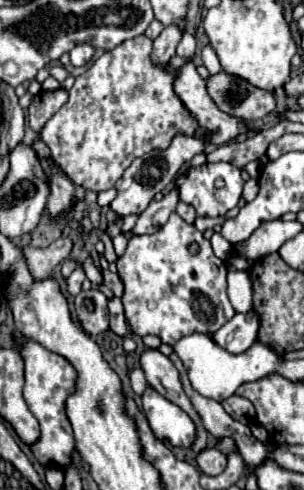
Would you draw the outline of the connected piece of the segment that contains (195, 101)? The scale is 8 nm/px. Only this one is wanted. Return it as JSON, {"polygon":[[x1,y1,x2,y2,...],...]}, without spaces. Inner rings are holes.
{"polygon":[[192,62,180,68,180,76,176,78,174,88,180,100,184,100,186,108,198,118,200,128,210,134,212,144,222,146,230,142,234,136,250,132,252,126,248,122,244,122,242,118,230,116,216,106,216,102,210,98,206,90,206,82,200,78]]}

